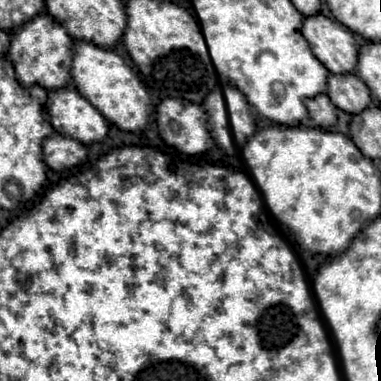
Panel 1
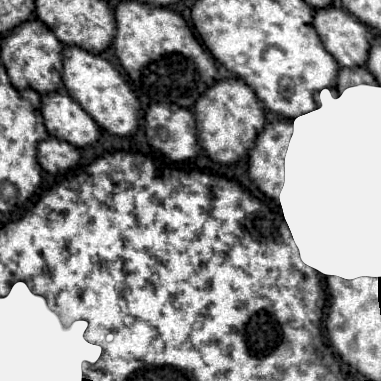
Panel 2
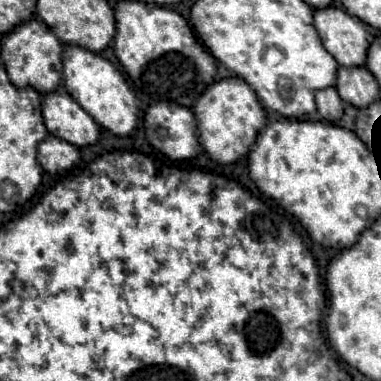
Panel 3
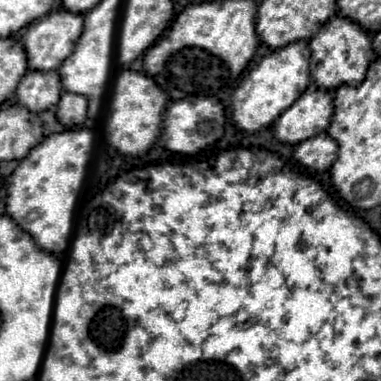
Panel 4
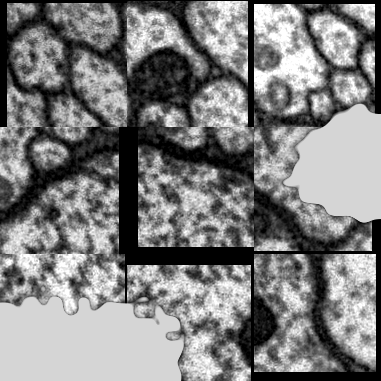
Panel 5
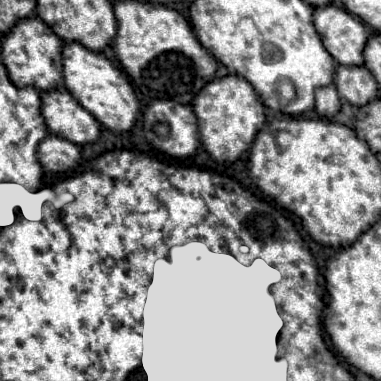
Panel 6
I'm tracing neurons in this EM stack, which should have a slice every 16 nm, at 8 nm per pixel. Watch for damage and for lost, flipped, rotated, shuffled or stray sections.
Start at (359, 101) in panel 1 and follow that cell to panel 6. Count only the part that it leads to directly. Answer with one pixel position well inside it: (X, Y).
(355, 83)

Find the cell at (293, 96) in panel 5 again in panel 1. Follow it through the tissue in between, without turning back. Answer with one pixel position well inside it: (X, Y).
(247, 27)

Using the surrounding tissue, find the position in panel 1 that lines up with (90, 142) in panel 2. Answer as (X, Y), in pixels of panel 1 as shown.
(98, 137)

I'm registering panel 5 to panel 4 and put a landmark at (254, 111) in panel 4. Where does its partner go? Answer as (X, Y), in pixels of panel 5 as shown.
(123, 116)

